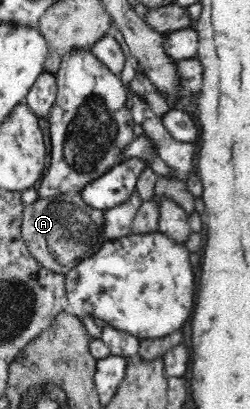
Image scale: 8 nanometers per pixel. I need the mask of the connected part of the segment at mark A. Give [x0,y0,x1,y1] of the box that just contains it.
[21,193,106,275]

